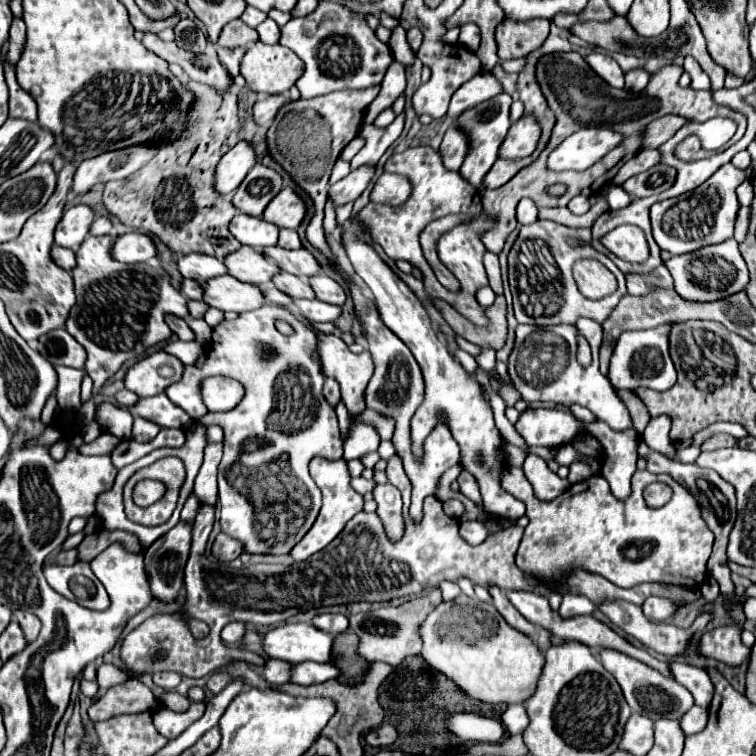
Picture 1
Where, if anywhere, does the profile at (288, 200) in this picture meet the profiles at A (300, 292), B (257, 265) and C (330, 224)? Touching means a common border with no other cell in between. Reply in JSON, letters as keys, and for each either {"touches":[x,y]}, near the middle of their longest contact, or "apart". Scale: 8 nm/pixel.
{"A":"apart","B":"apart","C":"apart"}

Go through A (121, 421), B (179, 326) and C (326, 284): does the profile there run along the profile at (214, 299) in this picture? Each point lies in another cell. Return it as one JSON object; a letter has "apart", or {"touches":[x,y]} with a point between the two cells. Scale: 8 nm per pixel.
{"A":"apart","B":"apart","C":"apart"}

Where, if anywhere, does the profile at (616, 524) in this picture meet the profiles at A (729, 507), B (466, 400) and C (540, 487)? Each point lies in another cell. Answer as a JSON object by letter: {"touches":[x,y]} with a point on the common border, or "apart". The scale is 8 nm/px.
{"A":{"touches":[697,507]},"B":{"touches":[510,492]},"C":{"touches":[533,488]}}

